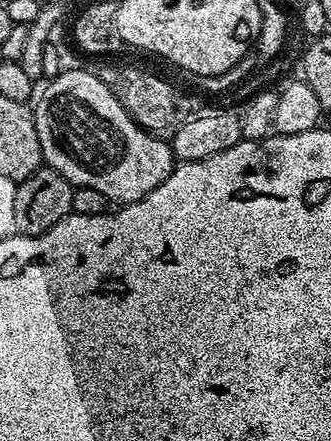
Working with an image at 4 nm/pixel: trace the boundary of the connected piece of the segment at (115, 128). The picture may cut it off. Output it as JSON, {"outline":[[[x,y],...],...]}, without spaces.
{"outline":[[[62,69],[57,77],[50,81],[49,87],[36,99],[37,106],[32,107],[35,120],[35,132],[39,132],[39,148],[44,165],[59,172],[74,187],[96,188],[103,192],[110,203],[124,204],[137,202],[147,192],[159,188],[163,180],[173,170],[175,159],[172,145],[164,137],[149,133],[137,123],[136,118],[127,112],[127,108],[115,96],[115,92],[92,69]]]}

